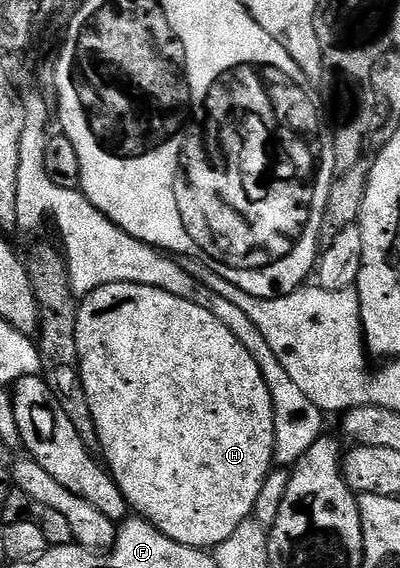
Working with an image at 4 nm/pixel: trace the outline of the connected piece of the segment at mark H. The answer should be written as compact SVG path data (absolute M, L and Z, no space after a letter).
M135 283L104 285L80 302L77 311L77 350L81 360L81 382L101 443L100 456L108 472L112 473L114 483L125 496L130 510L150 525L154 525L159 532L170 537L175 543L202 551L216 550L217 546L222 545L242 523L254 516L260 489L275 465L275 419L271 391L267 391L267 383L263 383L259 363L255 363L251 351L247 351L247 347L243 347L243 343L239 343L239 339L235 339L235 335L231 335L231 331L223 327L223 323L219 323L219 319L215 319L211 311L187 299L179 299L179 295L171 295L167 291Z

